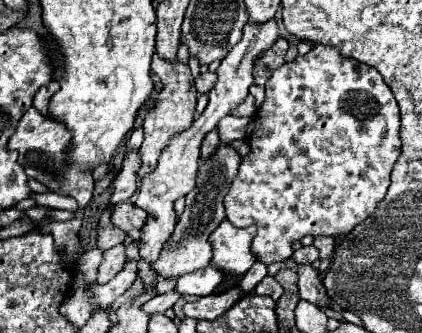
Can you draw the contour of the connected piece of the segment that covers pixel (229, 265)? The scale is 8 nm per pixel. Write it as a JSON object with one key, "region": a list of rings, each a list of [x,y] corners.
{"region":[[[224,220],[212,234],[212,266],[218,266],[224,274],[244,276],[248,268],[256,262],[256,256],[250,250],[250,242],[256,236],[256,226],[236,228],[228,220]]]}

